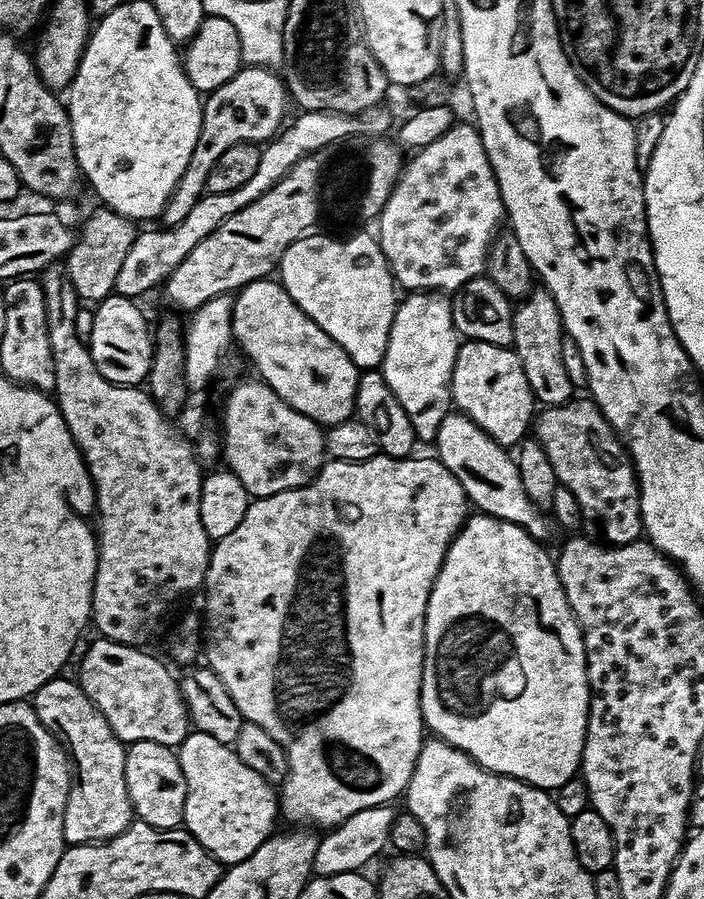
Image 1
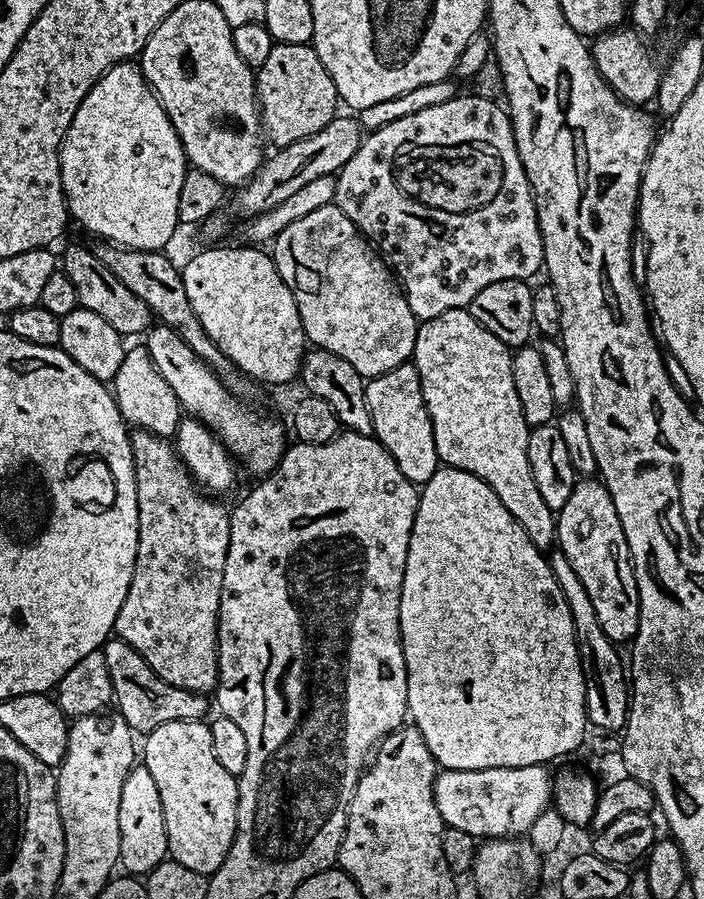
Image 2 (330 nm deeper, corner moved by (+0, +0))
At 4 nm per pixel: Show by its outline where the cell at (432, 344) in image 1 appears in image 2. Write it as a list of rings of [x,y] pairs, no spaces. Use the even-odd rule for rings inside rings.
[[[415,363],[399,364],[394,370],[386,370],[386,374],[371,377],[365,383],[364,393],[372,419],[372,435],[392,455],[394,462],[398,462],[398,470],[412,484],[424,485],[441,467],[441,462],[434,446],[434,426],[422,394],[422,378]]]

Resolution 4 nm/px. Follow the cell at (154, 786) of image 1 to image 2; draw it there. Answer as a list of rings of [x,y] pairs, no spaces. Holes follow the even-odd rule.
[[[147,766],[132,768],[126,782],[122,784],[122,803],[118,805],[118,830],[122,834],[119,867],[125,873],[153,872],[169,855],[166,822],[162,818],[162,798],[158,798],[158,785]]]

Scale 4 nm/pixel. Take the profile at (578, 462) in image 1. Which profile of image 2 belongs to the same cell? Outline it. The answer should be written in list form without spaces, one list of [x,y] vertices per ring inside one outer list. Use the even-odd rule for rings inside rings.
[[[577,479],[566,506],[558,509],[556,544],[559,551],[566,554],[570,566],[574,566],[574,574],[578,574],[582,586],[586,586],[586,594],[590,594],[590,602],[594,602],[594,610],[598,613],[598,622],[602,622],[602,630],[606,630],[606,638],[610,638],[617,646],[635,640],[640,625],[640,599],[634,566],[626,546],[626,534],[622,534],[622,522],[618,522],[618,510],[614,510],[614,498],[610,498],[608,487],[599,479]]]

